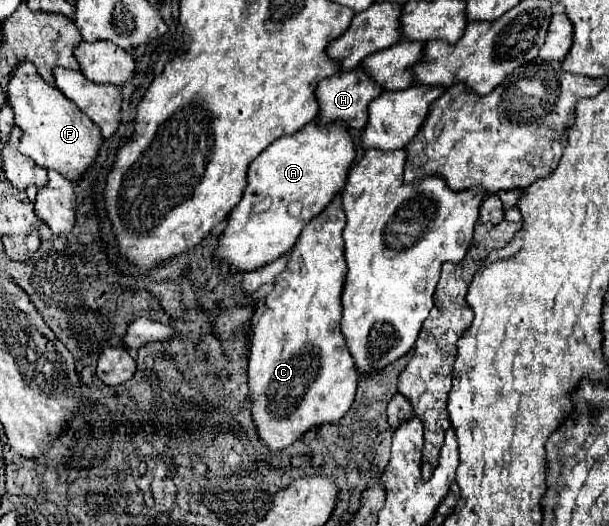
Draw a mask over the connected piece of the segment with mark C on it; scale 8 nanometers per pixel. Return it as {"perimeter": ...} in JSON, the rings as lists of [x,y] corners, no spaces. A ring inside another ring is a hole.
{"perimeter":[[[340,193],[330,201],[330,205],[316,215],[300,233],[296,245],[290,251],[286,269],[276,277],[274,289],[266,295],[262,313],[252,325],[252,345],[250,345],[250,365],[248,365],[248,385],[254,421],[258,425],[258,435],[264,445],[272,451],[280,451],[292,445],[300,435],[312,427],[326,421],[338,421],[352,405],[358,385],[358,371],[354,359],[342,339],[340,319],[342,319],[342,287],[346,281],[346,261],[344,261],[344,239],[342,231],[346,225],[346,215],[342,211]]]}

